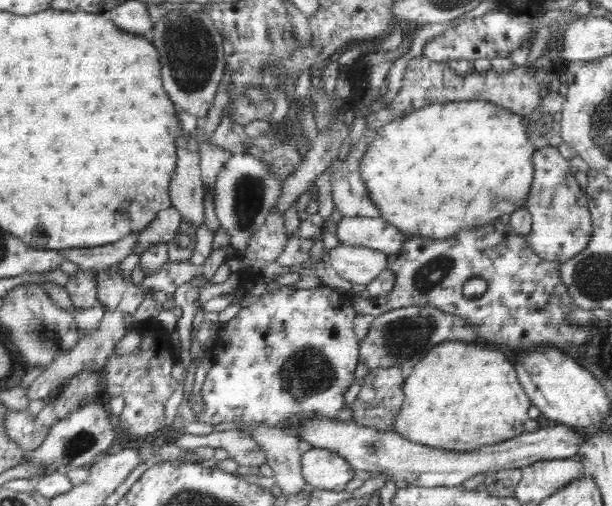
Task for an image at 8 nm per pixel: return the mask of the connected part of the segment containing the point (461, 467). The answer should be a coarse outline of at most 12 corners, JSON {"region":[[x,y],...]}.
{"region":[[329,417],[281,427],[357,471],[455,487],[479,473],[577,454],[587,441],[546,426],[471,451],[412,443]]}

